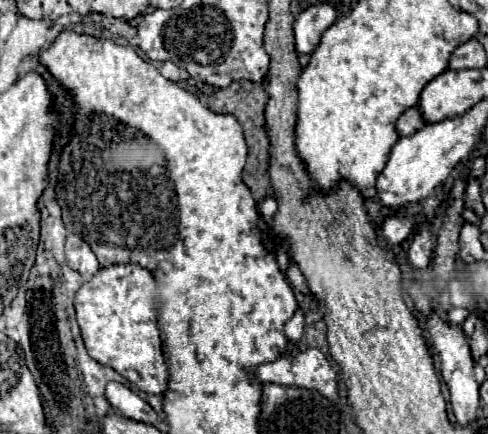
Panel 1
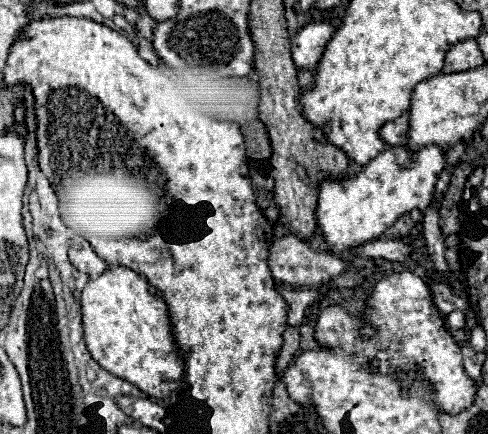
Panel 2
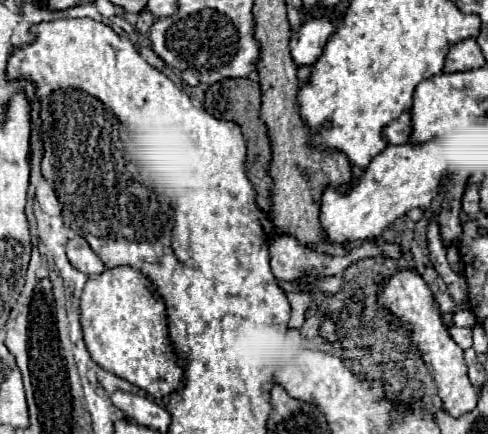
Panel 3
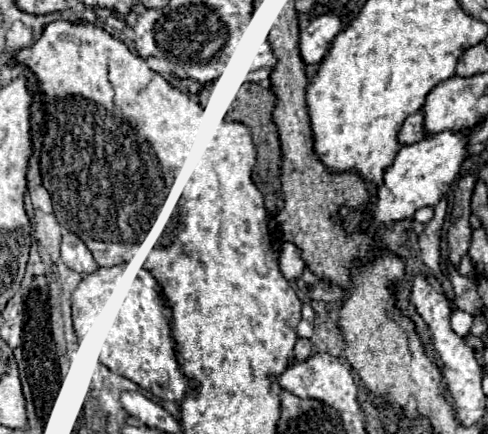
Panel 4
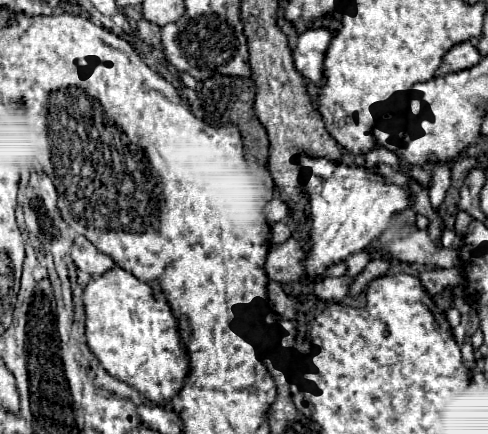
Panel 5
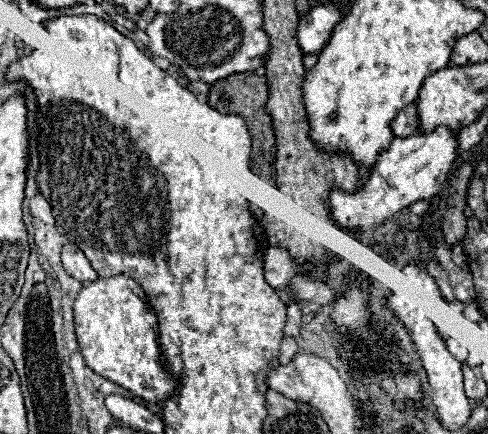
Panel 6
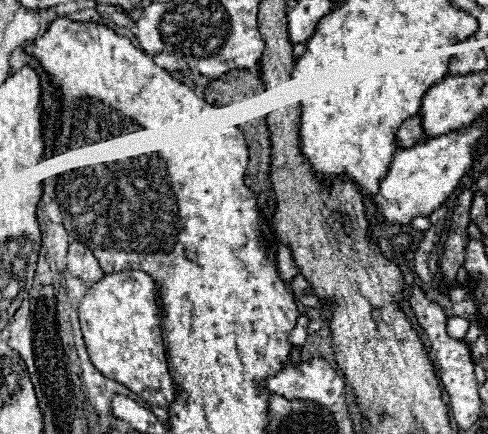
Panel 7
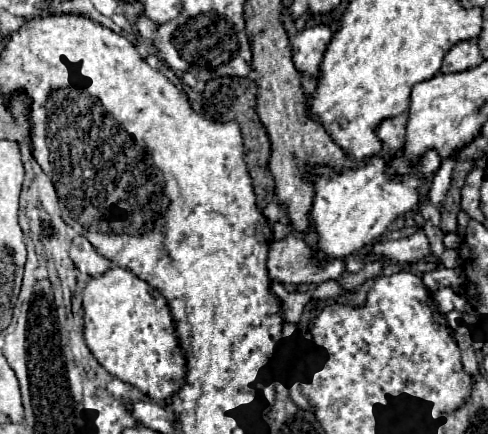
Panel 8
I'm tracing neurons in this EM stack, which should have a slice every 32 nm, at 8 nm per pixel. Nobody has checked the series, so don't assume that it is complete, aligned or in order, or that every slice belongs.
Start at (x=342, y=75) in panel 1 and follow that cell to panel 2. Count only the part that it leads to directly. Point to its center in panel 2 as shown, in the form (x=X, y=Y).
(x=397, y=30)

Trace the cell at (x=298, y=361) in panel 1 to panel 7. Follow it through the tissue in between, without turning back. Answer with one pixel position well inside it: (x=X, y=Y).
(x=316, y=381)

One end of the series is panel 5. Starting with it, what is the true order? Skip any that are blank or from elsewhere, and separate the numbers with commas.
5, 8, 2, 3, 6, 4, 7, 1

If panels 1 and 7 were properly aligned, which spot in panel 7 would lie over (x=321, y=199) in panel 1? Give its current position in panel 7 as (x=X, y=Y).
(x=323, y=203)

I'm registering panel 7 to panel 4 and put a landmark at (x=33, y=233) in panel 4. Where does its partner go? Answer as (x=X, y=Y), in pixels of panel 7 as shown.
(x=41, y=242)

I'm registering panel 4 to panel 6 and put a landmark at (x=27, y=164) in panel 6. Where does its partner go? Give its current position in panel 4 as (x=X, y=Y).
(x=26, y=149)

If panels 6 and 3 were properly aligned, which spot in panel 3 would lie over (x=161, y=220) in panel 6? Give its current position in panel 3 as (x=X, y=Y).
(x=169, y=208)

